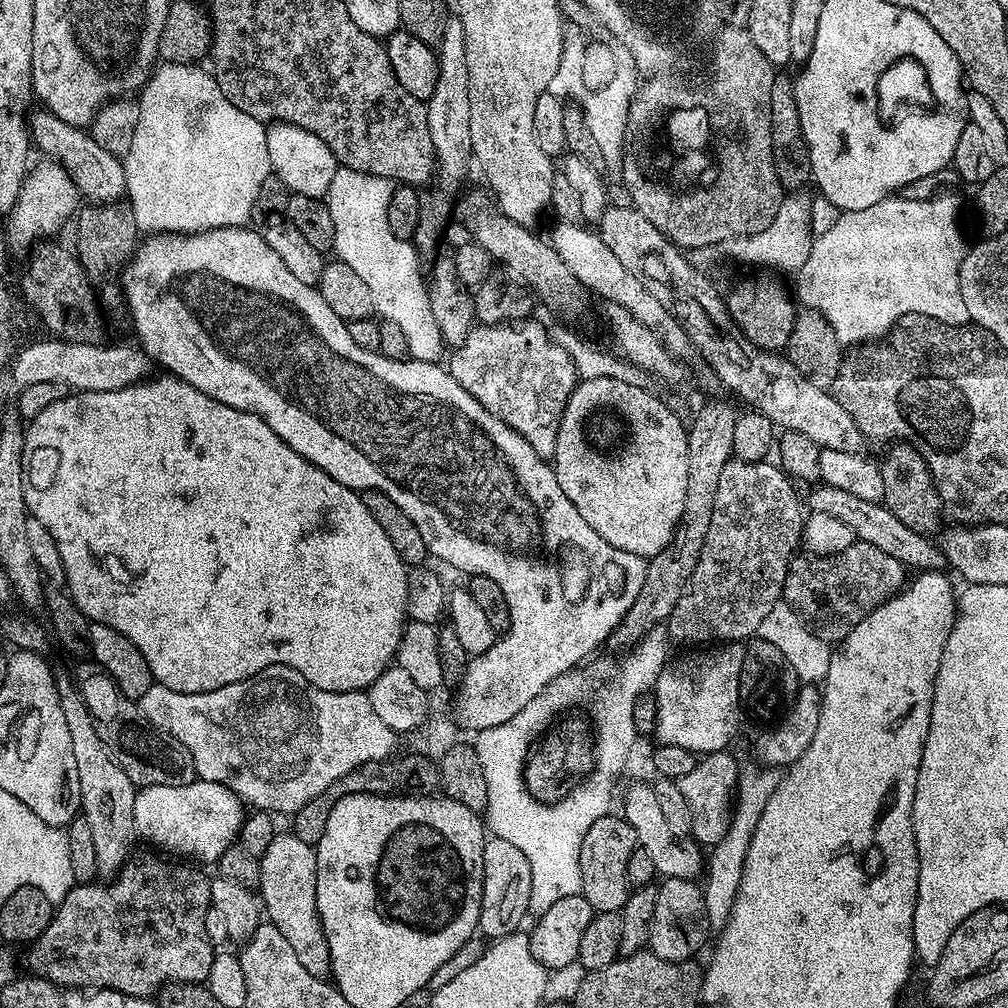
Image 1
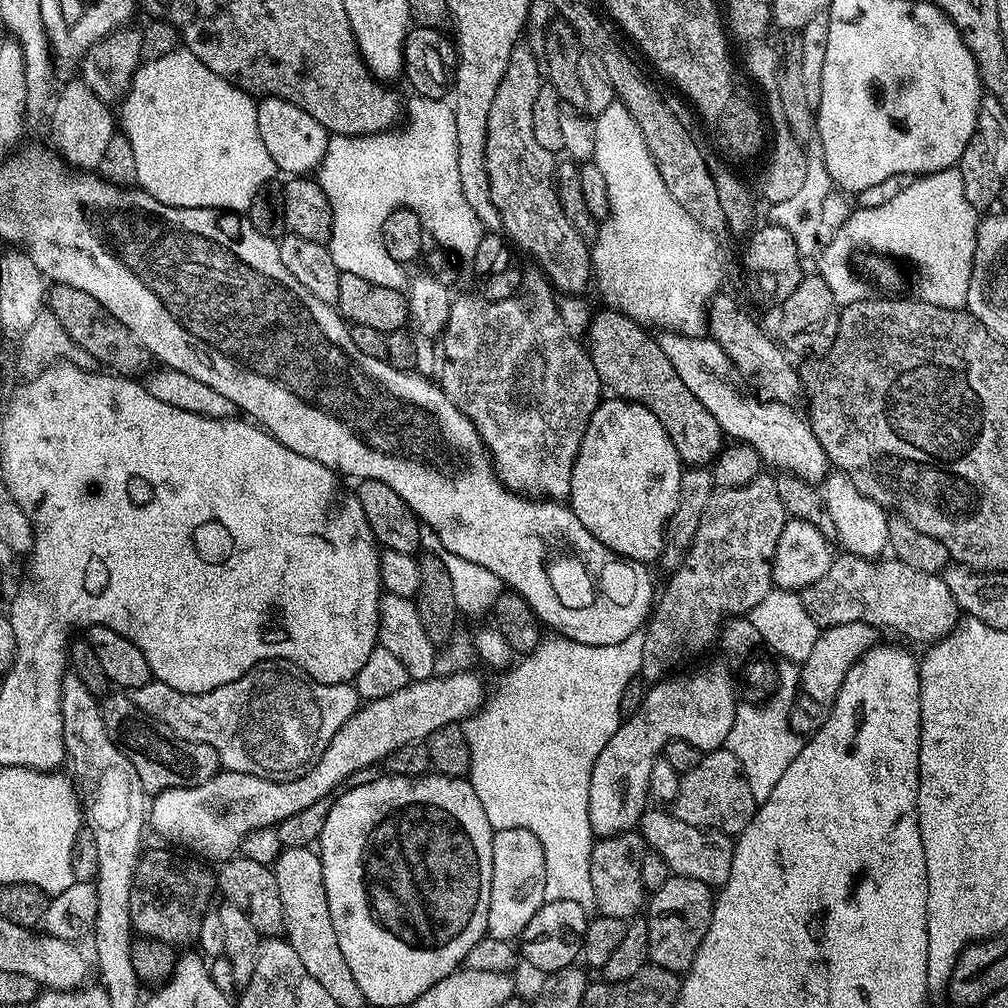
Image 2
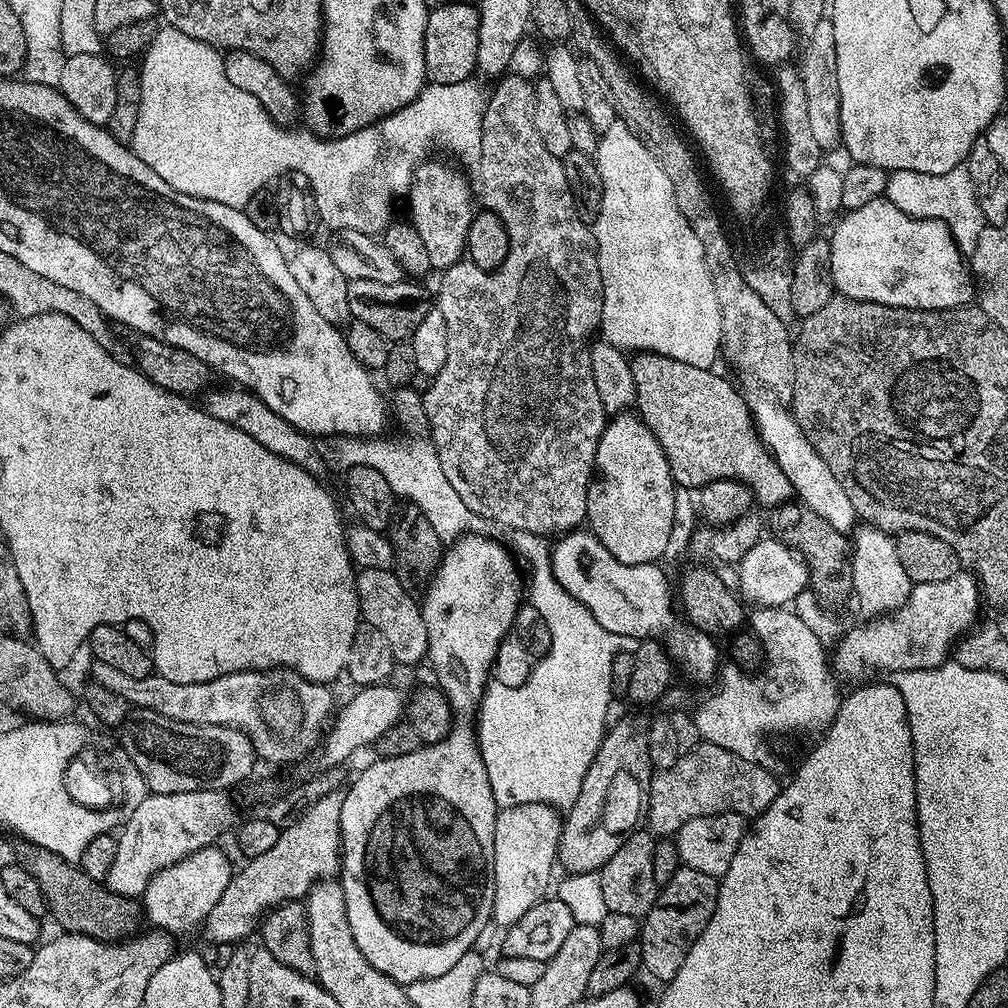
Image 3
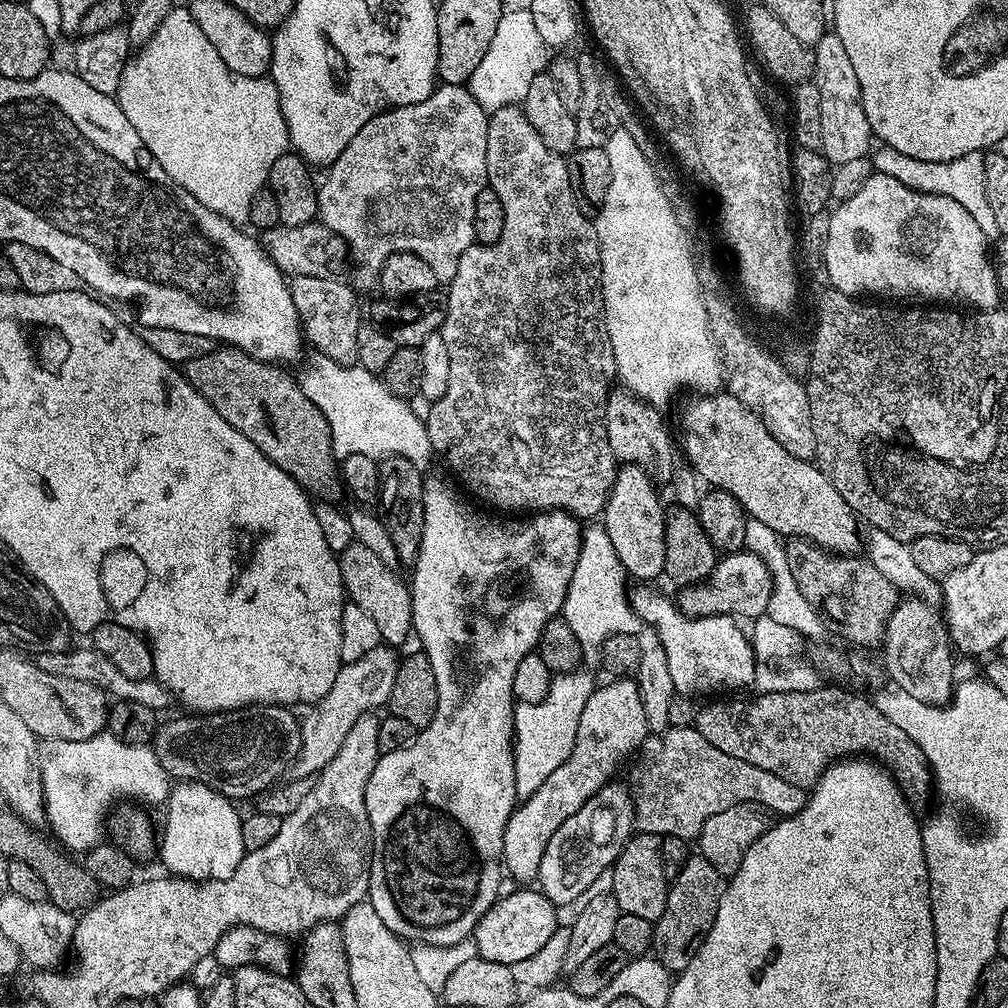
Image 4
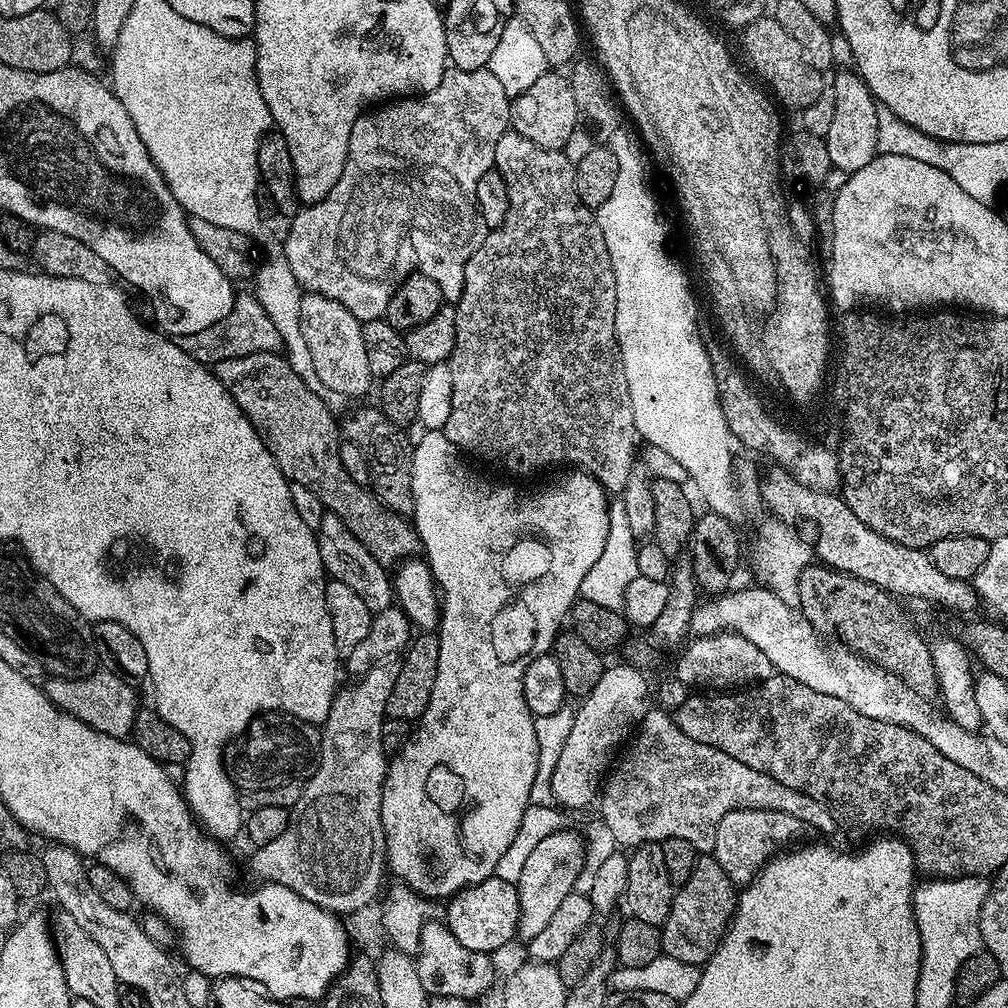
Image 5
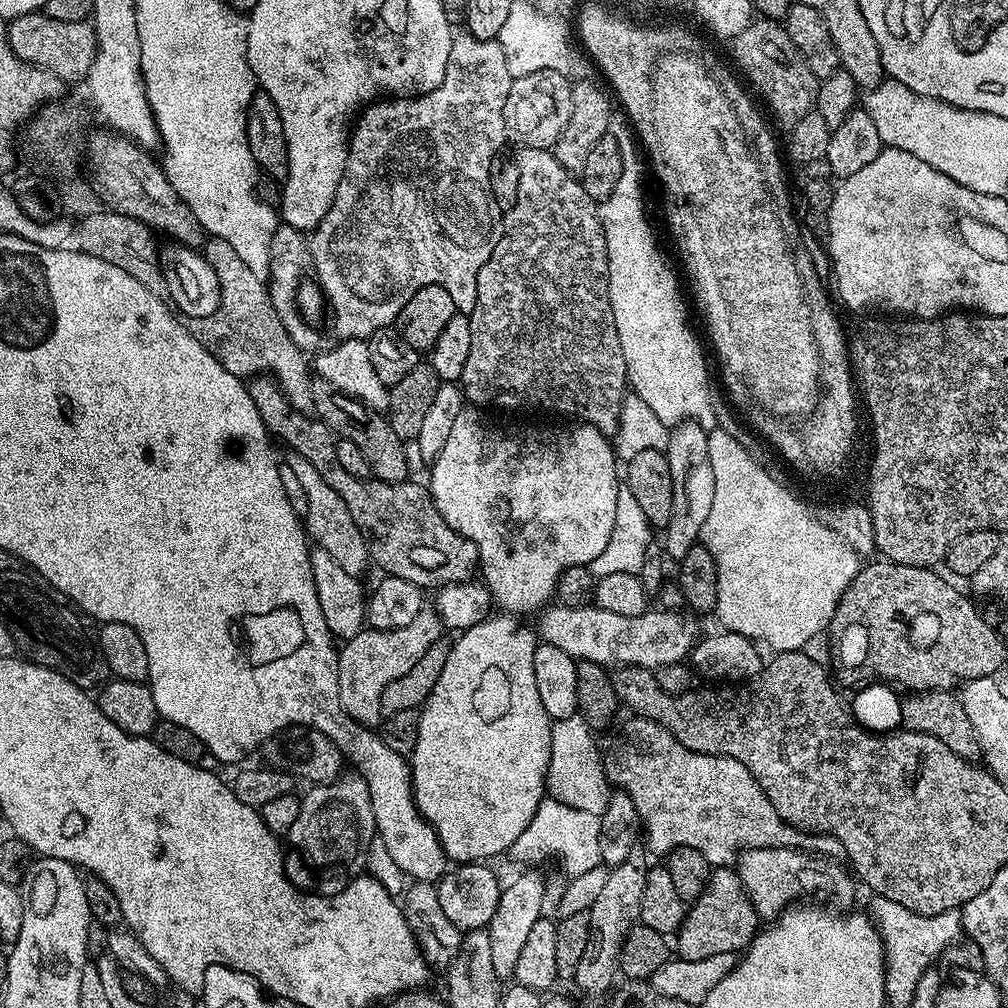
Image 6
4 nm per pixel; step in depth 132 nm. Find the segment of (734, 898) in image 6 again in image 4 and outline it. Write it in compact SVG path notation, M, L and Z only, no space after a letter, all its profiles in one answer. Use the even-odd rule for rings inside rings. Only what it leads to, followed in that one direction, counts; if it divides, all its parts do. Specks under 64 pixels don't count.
M699 854L689 855L682 870L678 870L678 874L671 877L666 910L662 910L662 918L654 921L651 947L655 960L662 962L662 966L666 966L669 972L673 974L684 972L690 958L694 958L694 954L702 946L706 934L710 934L710 926L714 926L714 918L718 914L718 902L722 898L725 887L725 877L720 876L718 870L714 870L714 866L710 866L710 862L706 862L706 858Z

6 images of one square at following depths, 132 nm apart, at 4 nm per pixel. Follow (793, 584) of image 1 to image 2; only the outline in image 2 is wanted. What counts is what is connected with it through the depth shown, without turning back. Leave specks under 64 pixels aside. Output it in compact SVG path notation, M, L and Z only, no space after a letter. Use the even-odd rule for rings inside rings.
M837 555L832 561L830 570L826 570L826 574L818 578L818 582L806 586L799 596L807 614L810 614L810 618L820 630L842 626L848 622L862 622L872 625L877 630L893 628L896 632L905 632L912 640L935 642L952 633L962 616L960 607L950 594L950 586L946 586L943 575L914 570L912 566L906 566L904 562L895 558L875 560L867 556Z

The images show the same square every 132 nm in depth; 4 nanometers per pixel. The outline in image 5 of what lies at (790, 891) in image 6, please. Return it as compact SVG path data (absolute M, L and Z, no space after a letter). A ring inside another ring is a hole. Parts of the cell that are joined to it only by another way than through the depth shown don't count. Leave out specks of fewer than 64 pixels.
M783 807L774 808L735 808L718 822L714 834L714 846L711 856L726 870L726 878L737 886L749 884L755 880L764 865L777 855L781 850L789 846L796 846L807 834L808 828L800 816L792 812L783 812Z

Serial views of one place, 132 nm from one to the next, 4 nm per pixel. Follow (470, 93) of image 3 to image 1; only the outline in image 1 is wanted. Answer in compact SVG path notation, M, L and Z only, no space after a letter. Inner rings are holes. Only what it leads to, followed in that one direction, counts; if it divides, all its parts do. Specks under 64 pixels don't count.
M161 63L152 73L148 83L138 93L138 126L134 126L134 138L130 142L127 152L122 157L124 173L126 174L127 203L134 214L134 222L137 229L144 234L157 232L205 232L211 228L242 228L249 223L248 219L257 211L256 199L263 180L272 172L270 166L270 154L266 154L266 131L261 121L250 118L250 114L242 114L226 94L218 86L215 75L207 67L196 64L165 64ZM337 167L330 193L330 207L334 218L334 256L346 262L362 282L366 282L374 297L376 316L394 322L406 337L408 355L418 362L440 364L446 345L428 302L425 281L420 280L416 265L418 253L412 240L403 240L390 230L386 206L390 206L393 181L381 176L362 174L358 170Z

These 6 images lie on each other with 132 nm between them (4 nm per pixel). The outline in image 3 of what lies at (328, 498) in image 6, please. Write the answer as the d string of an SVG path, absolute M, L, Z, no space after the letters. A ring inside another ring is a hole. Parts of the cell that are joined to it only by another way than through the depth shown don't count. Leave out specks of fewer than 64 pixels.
M361 568L356 573L356 593L360 603L363 623L374 626L386 638L390 645L390 654L394 654L397 665L416 664L428 655L426 622L420 617L420 604L411 591L398 582L395 571L383 568L372 570Z

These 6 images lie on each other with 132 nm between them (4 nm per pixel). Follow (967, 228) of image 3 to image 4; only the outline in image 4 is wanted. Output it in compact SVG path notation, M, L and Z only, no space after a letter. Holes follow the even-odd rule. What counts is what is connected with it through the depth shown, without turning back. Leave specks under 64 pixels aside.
M880 146L871 153L870 159L875 171L886 174L890 178L898 178L898 182L902 182L906 186L916 188L919 192L954 198L954 202L966 206L966 211L974 218L974 222L978 222L978 226L982 226L984 236L989 238L1000 236L994 214L986 202L984 156L981 153L966 154L962 158L954 158L950 162L922 162L918 158L910 158L910 154L898 154L898 150Z

